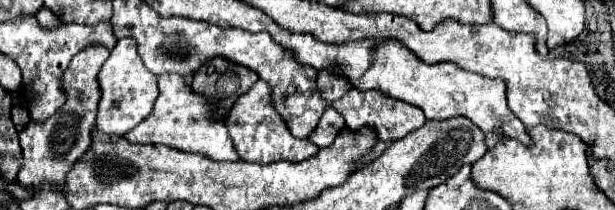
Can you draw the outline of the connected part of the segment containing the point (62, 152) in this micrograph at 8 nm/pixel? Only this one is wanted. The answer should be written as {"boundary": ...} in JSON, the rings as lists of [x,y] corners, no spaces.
{"boundary":[[[85,47],[85,51],[77,53],[63,75],[63,89],[67,93],[67,103],[43,123],[29,123],[25,131],[19,133],[21,149],[23,149],[23,169],[19,169],[19,183],[23,187],[37,187],[37,183],[65,183],[65,175],[69,167],[77,163],[77,159],[89,149],[91,145],[91,131],[97,117],[97,103],[99,103],[99,83],[97,73],[109,51],[105,47]]]}

